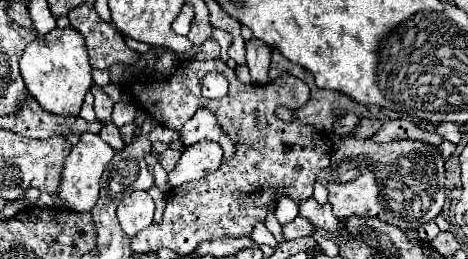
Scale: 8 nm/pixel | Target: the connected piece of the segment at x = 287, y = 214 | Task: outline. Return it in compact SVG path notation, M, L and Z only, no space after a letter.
M287 195L277 201L277 219L279 219L281 225L287 223L287 221L291 221L291 219L295 219L297 215L299 215L299 205L297 205L297 201L293 201L293 199L287 197Z

